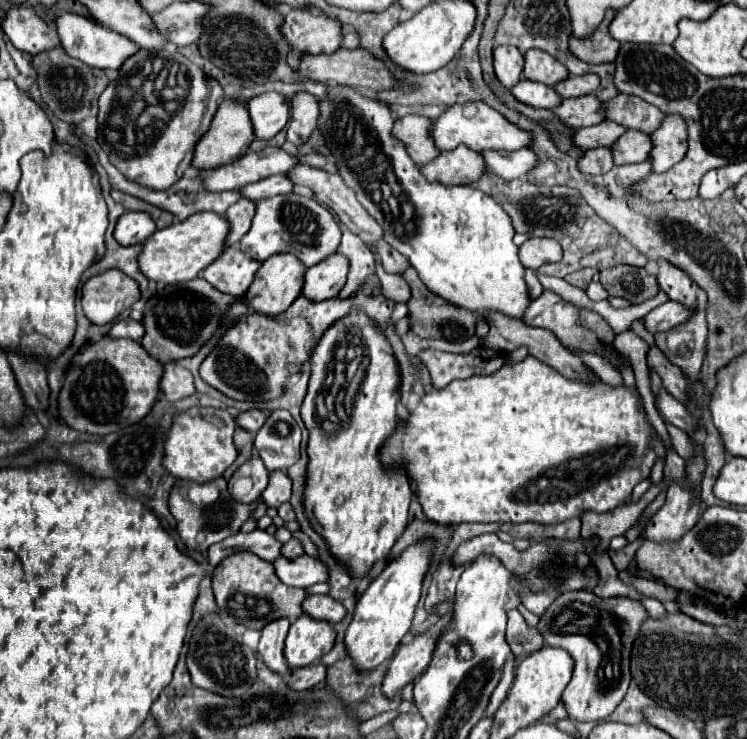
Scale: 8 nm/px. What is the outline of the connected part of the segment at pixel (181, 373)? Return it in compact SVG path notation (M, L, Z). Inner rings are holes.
M167 363L163 379L161 379L161 391L165 393L169 401L179 401L193 395L195 385L193 385L191 371L177 363Z

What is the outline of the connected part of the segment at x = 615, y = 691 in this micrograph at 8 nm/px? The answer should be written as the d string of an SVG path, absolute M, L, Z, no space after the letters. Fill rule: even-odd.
M583 589L563 591L543 613L543 617L539 617L537 631L543 635L545 643L565 649L575 661L573 679L561 695L569 719L577 723L597 723L607 719L621 703L631 681L631 645L645 617L647 611L639 601L627 597L599 599L591 591Z

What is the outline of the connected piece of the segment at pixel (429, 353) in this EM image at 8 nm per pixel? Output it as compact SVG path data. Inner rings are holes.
M423 349L417 357L429 369L435 387L445 387L455 379L463 379L463 355Z

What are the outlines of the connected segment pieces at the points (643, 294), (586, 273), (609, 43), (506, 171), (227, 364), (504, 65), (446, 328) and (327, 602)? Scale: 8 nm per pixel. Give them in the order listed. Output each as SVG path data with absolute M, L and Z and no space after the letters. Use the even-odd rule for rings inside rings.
M617 265L611 269L601 271L601 285L607 289L609 295L623 297L633 305L639 305L659 293L657 279L647 273L643 267L629 267Z
M579 269L579 271L571 273L571 275L567 275L565 281L571 283L571 285L575 285L575 287L579 287L579 289L587 289L587 285L591 283L591 277L595 273L597 273L595 269Z
M609 9L605 13L605 19L601 21L601 25L597 27L597 31L587 37L587 39L575 39L571 37L569 39L569 51L589 63L589 65L601 65L601 63L613 63L615 57L617 57L617 51L619 51L619 41L615 41L611 35L609 35L609 23L613 21L615 17L615 11Z
M517 149L517 151L483 151L487 173L493 173L501 179L517 179L525 177L535 165L537 155L531 149Z
M355 293L347 299L333 297L319 303L299 295L295 303L279 315L259 315L255 311L245 313L233 321L231 329L223 333L219 343L203 359L199 373L203 381L207 381L209 385L213 385L217 391L231 399L253 403L277 399L287 389L291 365L303 365L311 357L315 345L319 343L327 327L347 317L353 307L361 307L369 319L373 319L380 326L385 326L385 321L393 311L393 305L395 303L387 301L383 295L365 297L361 293Z
M503 45L497 47L493 51L493 67L495 67L495 75L501 81L503 87L511 89L515 83L521 81L521 73L523 73L523 55L519 53L517 47L511 45Z
M409 267L405 271L405 281L409 283L411 287L411 299L407 301L407 307L409 307L409 313L407 313L407 319L409 319L409 325L411 325L411 331L423 339L445 339L445 341L451 341L451 343L461 343L469 337L473 337L475 333L475 323L477 323L477 315L467 311L467 309L461 309L461 307L455 307L447 301L443 301L441 297L435 297L431 295L423 283L419 281L417 273L413 267Z
M311 595L301 603L305 615L327 623L339 623L345 617L345 607L327 595Z

